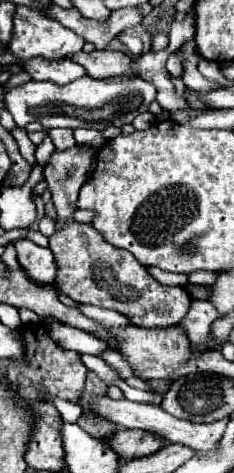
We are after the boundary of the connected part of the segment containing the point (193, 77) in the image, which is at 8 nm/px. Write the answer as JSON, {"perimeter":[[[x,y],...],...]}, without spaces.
{"perimeter":[[[188,41],[184,43],[184,65],[182,65],[182,81],[188,89],[200,89],[200,91],[208,91],[208,89],[216,89],[218,85],[216,83],[210,83],[202,77],[202,73],[198,71],[198,61],[200,61],[200,55],[196,53],[196,43],[194,41]]]}

